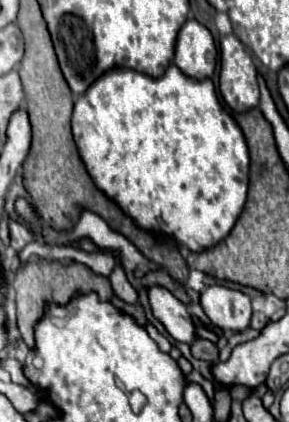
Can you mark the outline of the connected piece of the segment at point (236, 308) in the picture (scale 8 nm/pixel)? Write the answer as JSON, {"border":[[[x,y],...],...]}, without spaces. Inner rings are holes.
{"border":[[[209,285],[201,293],[201,307],[213,325],[223,331],[243,331],[251,319],[249,295],[223,285]]]}

